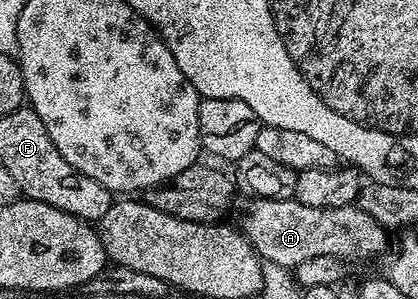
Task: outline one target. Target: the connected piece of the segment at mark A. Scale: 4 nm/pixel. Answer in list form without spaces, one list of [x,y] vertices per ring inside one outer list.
[[[254,199],[250,204],[253,205],[239,223],[240,231],[262,261],[286,269],[316,256],[336,256],[342,262],[369,260],[389,244],[384,225],[371,218],[371,214],[364,212],[356,203],[338,208],[316,208],[303,206],[295,199]]]

